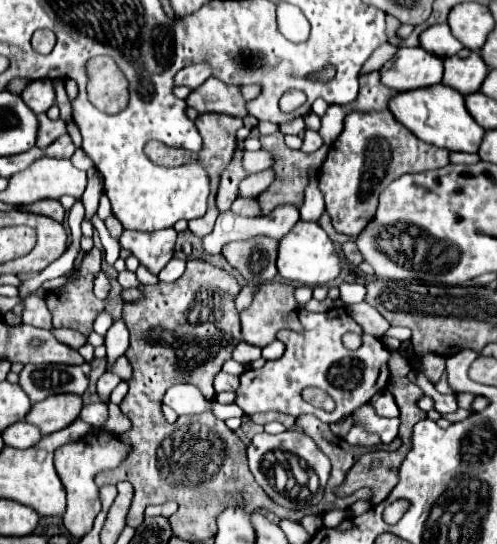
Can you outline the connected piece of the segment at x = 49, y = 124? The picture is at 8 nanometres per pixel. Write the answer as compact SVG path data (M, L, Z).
M45 113L37 117L39 119L39 131L37 131L37 147L39 149L45 149L49 147L55 139L59 139L63 133L65 133L65 123L59 119L59 121L51 121Z

